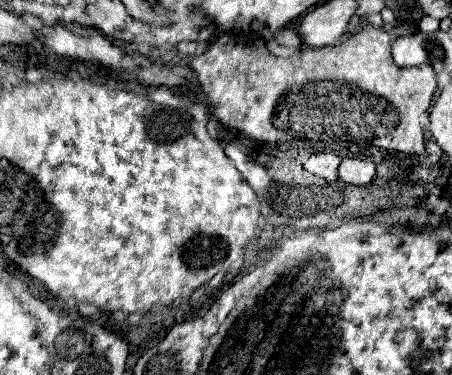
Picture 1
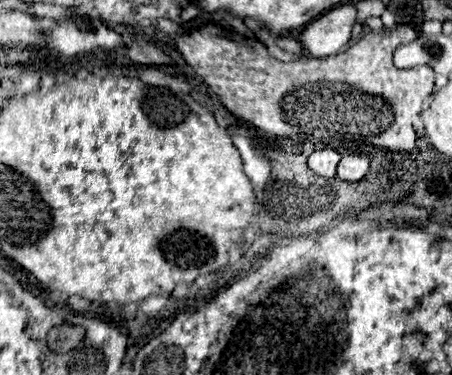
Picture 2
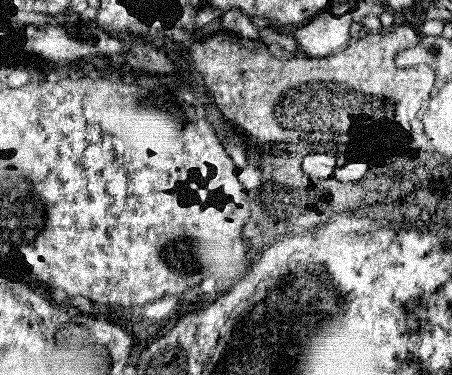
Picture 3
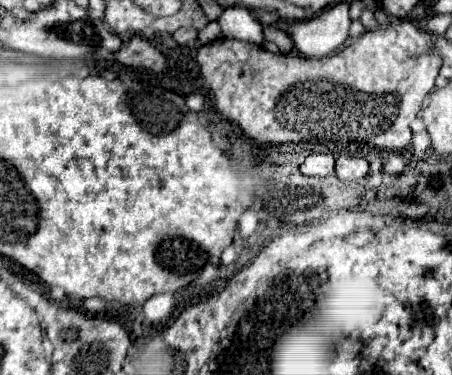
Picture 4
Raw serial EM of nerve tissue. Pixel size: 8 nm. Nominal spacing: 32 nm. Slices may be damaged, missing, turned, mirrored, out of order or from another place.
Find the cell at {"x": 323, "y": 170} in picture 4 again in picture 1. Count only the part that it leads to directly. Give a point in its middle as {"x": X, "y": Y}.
{"x": 325, "y": 165}

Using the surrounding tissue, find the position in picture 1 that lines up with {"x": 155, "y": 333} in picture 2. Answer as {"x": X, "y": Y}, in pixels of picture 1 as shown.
{"x": 153, "y": 341}

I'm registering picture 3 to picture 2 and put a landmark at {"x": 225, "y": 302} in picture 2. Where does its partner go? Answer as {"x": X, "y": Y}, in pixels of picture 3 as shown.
{"x": 226, "y": 304}

